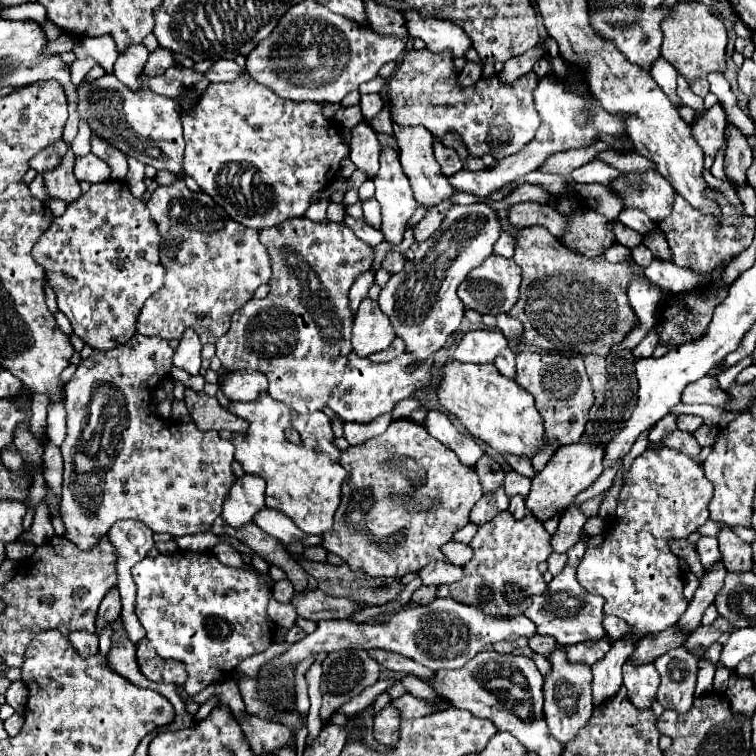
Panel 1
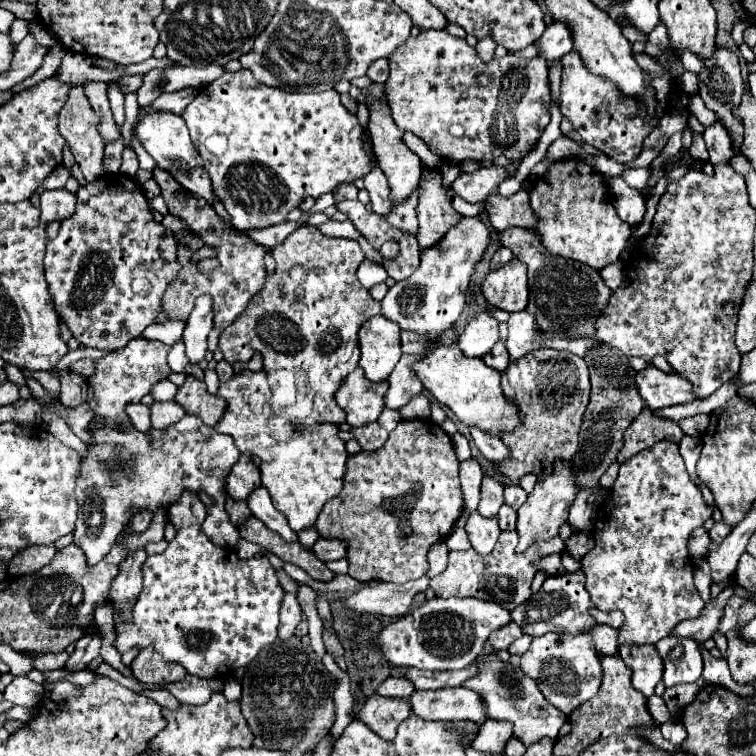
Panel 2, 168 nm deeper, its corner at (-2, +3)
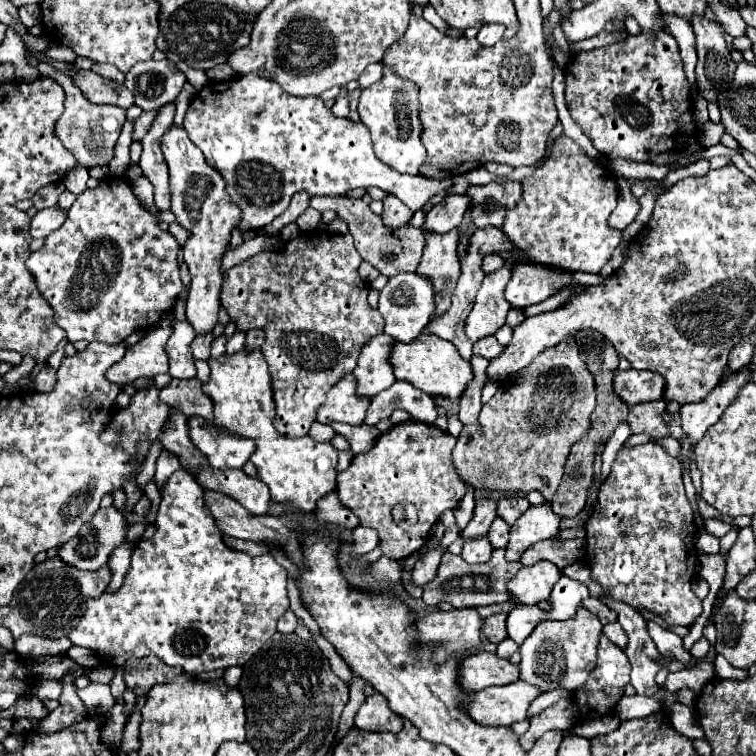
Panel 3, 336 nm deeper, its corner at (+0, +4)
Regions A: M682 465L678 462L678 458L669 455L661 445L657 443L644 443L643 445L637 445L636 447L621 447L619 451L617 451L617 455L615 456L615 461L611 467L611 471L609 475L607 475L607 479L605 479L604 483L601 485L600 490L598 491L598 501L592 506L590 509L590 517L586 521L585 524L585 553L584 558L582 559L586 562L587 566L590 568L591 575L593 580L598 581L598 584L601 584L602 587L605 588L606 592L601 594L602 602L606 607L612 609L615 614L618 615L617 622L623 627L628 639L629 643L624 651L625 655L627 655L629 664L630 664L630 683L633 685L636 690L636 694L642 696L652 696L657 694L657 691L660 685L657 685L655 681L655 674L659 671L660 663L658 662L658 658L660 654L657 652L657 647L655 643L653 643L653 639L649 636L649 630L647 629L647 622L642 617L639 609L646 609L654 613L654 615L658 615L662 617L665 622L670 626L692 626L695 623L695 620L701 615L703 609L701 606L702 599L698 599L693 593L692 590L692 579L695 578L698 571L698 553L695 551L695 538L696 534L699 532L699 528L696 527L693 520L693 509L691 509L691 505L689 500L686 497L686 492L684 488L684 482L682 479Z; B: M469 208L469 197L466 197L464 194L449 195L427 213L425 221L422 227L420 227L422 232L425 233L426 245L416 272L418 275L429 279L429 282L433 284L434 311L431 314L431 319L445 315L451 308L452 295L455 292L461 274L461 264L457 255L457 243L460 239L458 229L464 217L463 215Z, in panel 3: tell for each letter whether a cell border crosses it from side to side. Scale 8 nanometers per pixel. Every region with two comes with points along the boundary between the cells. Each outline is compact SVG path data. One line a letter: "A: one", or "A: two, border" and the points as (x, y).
A: two, border (602, 599), (605, 597), (620, 600), (638, 609)
B: two, border (457, 229), (451, 229), (447, 233), (425, 233)

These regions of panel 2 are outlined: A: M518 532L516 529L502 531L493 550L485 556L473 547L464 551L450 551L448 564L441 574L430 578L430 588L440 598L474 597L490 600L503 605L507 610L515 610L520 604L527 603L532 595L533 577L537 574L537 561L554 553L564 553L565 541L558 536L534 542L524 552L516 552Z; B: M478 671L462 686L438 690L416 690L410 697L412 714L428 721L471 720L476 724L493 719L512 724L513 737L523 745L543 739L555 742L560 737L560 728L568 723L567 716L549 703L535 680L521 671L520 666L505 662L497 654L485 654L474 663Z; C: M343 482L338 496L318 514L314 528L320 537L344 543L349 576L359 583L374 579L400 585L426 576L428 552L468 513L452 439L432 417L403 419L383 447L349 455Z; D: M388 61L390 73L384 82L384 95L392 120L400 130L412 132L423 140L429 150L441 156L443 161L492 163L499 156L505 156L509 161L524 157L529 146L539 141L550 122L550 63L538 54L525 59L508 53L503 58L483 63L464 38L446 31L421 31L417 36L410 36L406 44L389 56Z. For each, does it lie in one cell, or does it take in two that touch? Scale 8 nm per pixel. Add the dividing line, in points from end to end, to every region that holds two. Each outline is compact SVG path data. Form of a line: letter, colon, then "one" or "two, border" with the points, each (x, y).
A: one
B: two, border (461, 686), (467, 687), (478, 695), (488, 718)
C: one
D: one

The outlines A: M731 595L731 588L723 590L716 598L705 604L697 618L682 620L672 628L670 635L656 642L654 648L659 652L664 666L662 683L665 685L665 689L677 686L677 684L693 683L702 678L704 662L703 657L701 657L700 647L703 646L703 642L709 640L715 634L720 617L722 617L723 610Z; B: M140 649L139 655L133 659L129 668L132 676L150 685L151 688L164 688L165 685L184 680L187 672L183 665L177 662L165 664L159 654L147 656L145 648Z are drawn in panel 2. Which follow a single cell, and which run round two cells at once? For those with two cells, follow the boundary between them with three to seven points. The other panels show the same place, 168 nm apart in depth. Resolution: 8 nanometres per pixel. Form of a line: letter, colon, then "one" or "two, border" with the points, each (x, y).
A: two, border (670, 635), (690, 637), (700, 646)
B: one

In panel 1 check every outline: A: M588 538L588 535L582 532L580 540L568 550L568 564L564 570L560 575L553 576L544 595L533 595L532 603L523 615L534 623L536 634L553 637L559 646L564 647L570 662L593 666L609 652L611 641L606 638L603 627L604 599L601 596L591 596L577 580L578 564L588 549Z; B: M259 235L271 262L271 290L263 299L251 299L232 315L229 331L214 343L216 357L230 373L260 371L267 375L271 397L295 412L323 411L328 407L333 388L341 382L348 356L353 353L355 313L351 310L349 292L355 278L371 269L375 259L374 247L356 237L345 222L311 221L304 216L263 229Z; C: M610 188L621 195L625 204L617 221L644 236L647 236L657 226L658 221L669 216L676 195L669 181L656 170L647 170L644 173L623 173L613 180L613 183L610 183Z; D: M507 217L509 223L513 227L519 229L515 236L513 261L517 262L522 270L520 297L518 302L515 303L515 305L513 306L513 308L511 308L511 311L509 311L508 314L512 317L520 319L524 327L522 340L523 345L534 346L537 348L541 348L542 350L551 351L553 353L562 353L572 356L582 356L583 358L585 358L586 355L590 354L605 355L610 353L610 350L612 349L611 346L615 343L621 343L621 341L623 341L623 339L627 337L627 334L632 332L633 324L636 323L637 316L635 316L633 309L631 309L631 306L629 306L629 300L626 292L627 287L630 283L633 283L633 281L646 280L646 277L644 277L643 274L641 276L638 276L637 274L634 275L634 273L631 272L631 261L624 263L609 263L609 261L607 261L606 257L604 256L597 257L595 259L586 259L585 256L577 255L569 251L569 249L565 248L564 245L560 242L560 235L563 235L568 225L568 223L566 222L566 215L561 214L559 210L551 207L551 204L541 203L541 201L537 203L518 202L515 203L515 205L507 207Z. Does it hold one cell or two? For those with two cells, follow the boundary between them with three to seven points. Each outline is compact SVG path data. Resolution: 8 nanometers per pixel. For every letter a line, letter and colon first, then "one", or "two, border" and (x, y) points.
A: two, border (605, 638), (576, 642), (564, 647)
B: one
C: two, border (625, 207), (633, 206), (642, 210), (656, 225)
D: two, border (519, 229), (525, 226), (539, 225), (559, 238)

